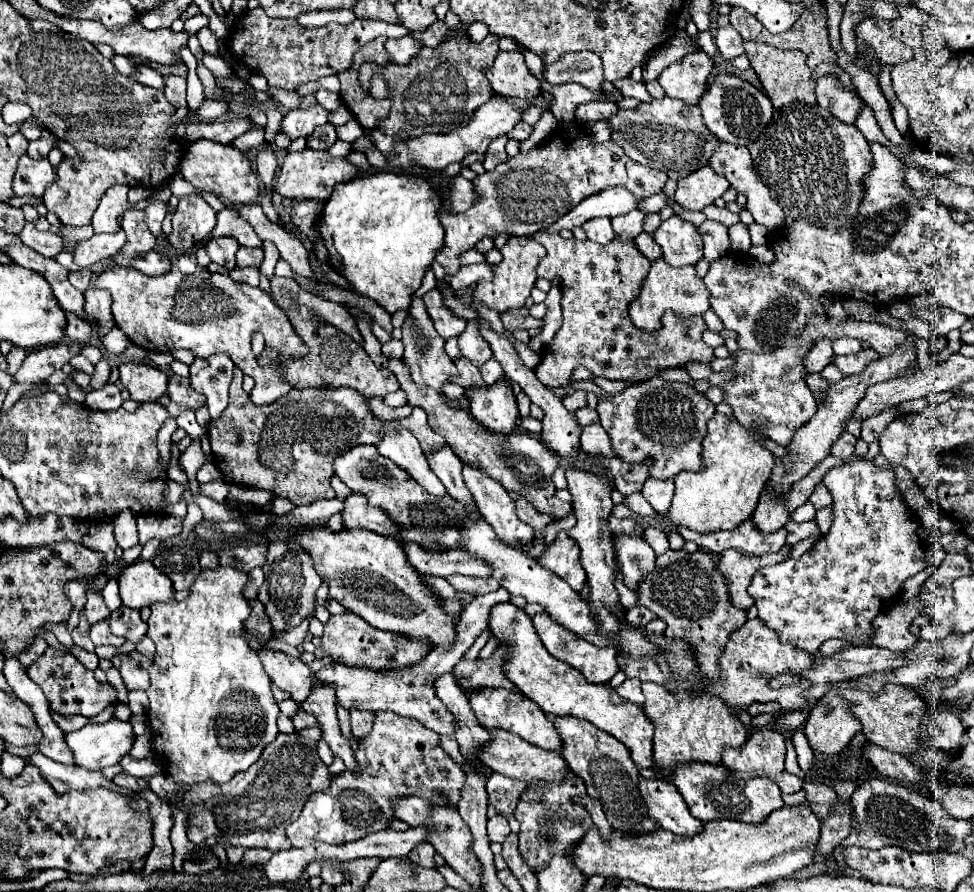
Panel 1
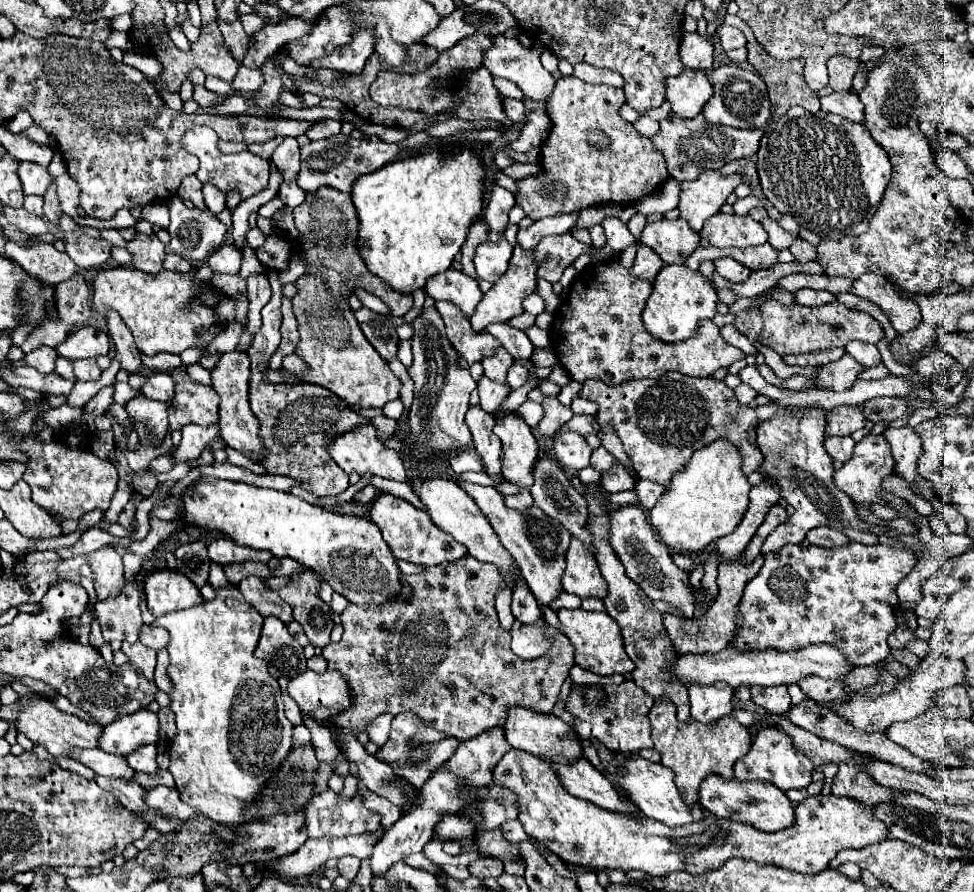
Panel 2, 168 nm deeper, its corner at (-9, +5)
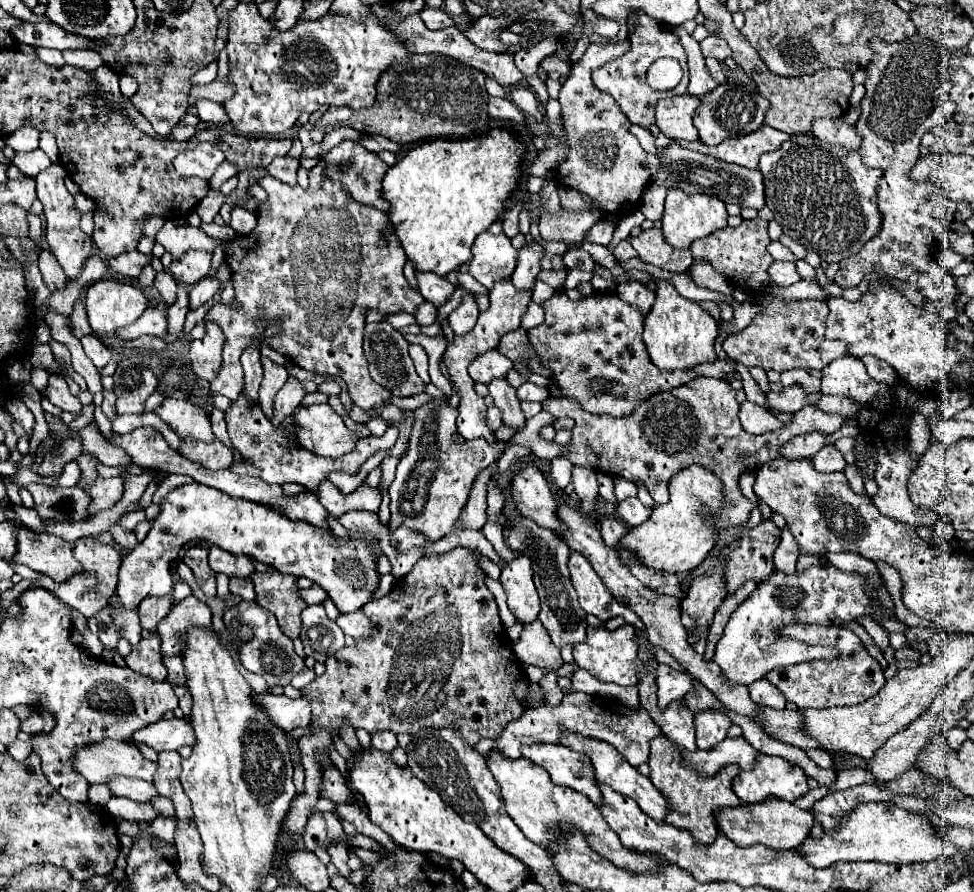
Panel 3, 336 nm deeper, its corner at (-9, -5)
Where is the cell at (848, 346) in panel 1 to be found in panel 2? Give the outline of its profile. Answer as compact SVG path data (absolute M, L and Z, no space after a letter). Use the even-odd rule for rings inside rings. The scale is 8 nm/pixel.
M853 341L853 343L847 343L847 353L851 353L853 359L857 359L861 365L865 367L873 367L881 361L881 355L877 351L875 345L871 343L861 343L861 341Z

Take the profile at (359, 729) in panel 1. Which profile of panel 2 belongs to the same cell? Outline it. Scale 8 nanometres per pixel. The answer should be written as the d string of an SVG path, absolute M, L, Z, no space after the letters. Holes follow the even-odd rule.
M379 715L369 727L365 727L365 731L367 731L367 735L369 735L369 739L373 741L373 743L377 743L379 747L387 741L387 737L389 737L389 725L391 725L391 715Z

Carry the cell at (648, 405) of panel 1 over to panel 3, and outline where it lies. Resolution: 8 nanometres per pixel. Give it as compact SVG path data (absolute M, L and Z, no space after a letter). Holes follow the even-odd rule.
M697 377L681 387L675 387L665 393L653 395L649 401L643 401L631 415L627 417L609 417L609 415L591 415L583 413L583 409L573 399L553 399L547 397L543 409L549 411L555 419L571 417L575 421L575 429L569 445L565 447L563 457L567 457L573 465L585 465L599 473L609 473L615 477L625 477L627 481L641 483L649 495L659 501L669 501L667 485L675 473L685 467L701 465L713 475L717 475L723 483L725 507L719 509L707 521L717 529L737 527L747 523L751 513L751 501L743 497L739 491L739 477L747 471L755 471L763 463L775 459L785 441L801 433L835 433L845 417L829 415L819 407L807 405L805 409L793 415L793 421L787 423L779 431L769 431L763 435L751 435L743 431L739 423L739 403L735 399L733 387L723 379Z

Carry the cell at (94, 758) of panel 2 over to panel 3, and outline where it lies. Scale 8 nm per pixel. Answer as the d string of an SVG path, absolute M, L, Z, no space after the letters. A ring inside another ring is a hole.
M113 777L113 781L109 781L109 789L113 795L119 797L127 797L139 803L149 803L153 797L157 797L157 789L141 779L131 779L131 777Z

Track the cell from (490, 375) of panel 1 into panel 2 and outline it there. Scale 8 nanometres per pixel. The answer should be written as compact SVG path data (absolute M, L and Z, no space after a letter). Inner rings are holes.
M513 363L507 371L507 385L511 389L517 389L521 387L523 383L527 383L527 377L529 377L529 369L525 365L519 365L519 363Z

